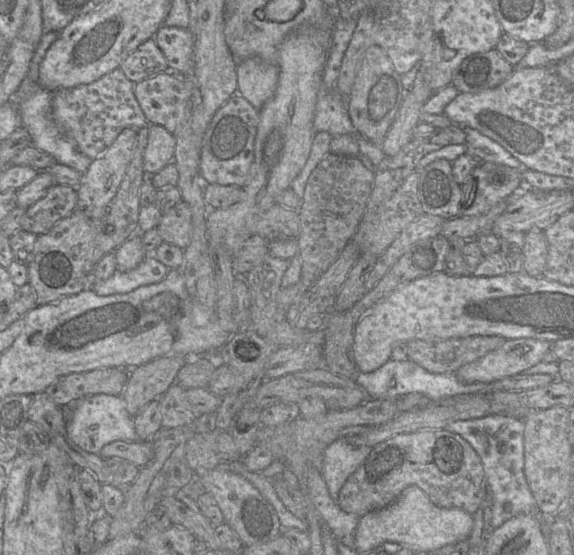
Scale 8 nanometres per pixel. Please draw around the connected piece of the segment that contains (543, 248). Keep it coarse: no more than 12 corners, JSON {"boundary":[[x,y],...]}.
{"boundary":[[544,231],[525,233],[523,271],[541,277],[548,244]]}

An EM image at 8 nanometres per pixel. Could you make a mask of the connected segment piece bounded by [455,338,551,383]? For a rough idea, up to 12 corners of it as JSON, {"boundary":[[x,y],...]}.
{"boundary":[[507,339],[455,373],[492,383],[544,360],[551,342]]}

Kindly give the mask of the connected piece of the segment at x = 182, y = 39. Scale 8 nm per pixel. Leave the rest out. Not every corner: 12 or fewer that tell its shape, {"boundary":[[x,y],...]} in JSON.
{"boundary":[[162,25],[154,40],[169,71],[189,73],[193,35]]}

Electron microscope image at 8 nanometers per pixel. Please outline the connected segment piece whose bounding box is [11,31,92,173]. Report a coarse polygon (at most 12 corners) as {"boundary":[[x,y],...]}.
{"boundary":[[60,32],[43,33],[14,94],[32,146],[85,173],[81,153],[52,114],[40,65]]}

